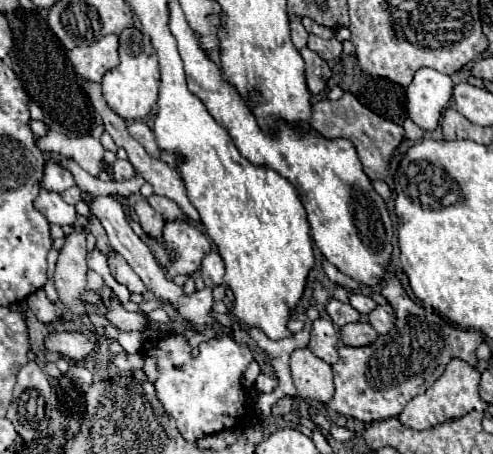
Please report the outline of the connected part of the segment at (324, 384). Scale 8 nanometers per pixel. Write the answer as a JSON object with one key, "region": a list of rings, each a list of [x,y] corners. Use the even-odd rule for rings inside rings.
{"region":[[[309,349],[291,353],[291,375],[301,399],[315,399],[327,403],[333,397],[333,371],[331,365],[315,357]]]}

